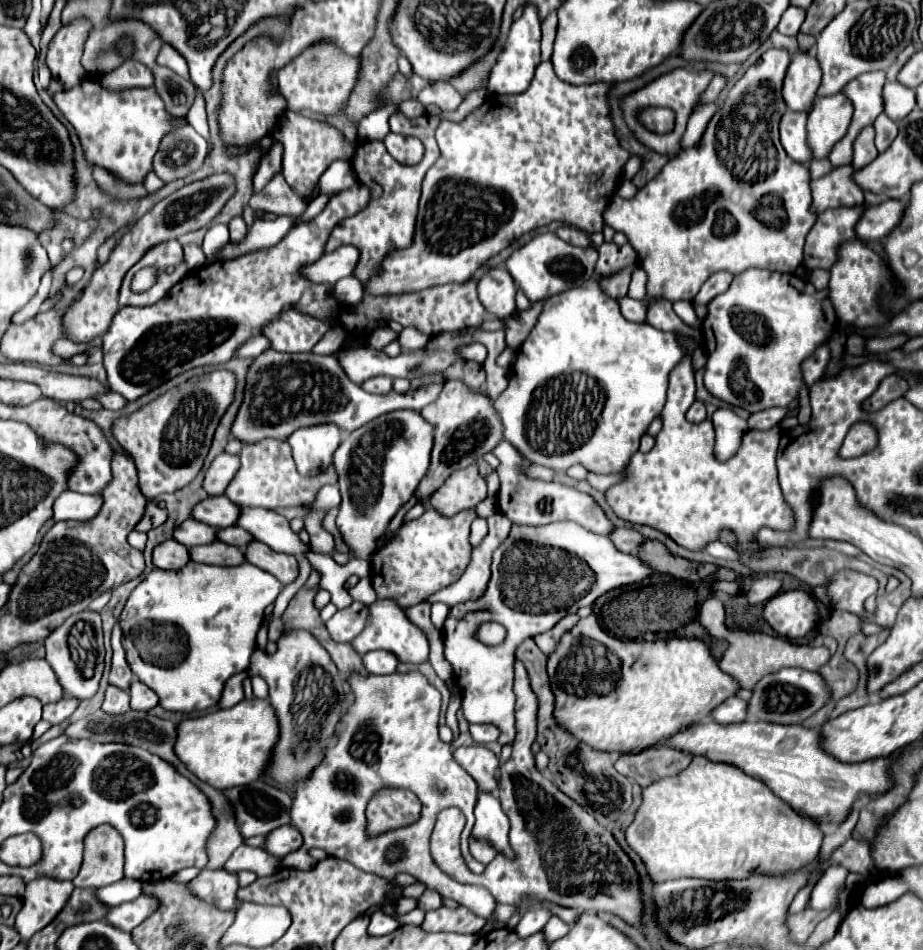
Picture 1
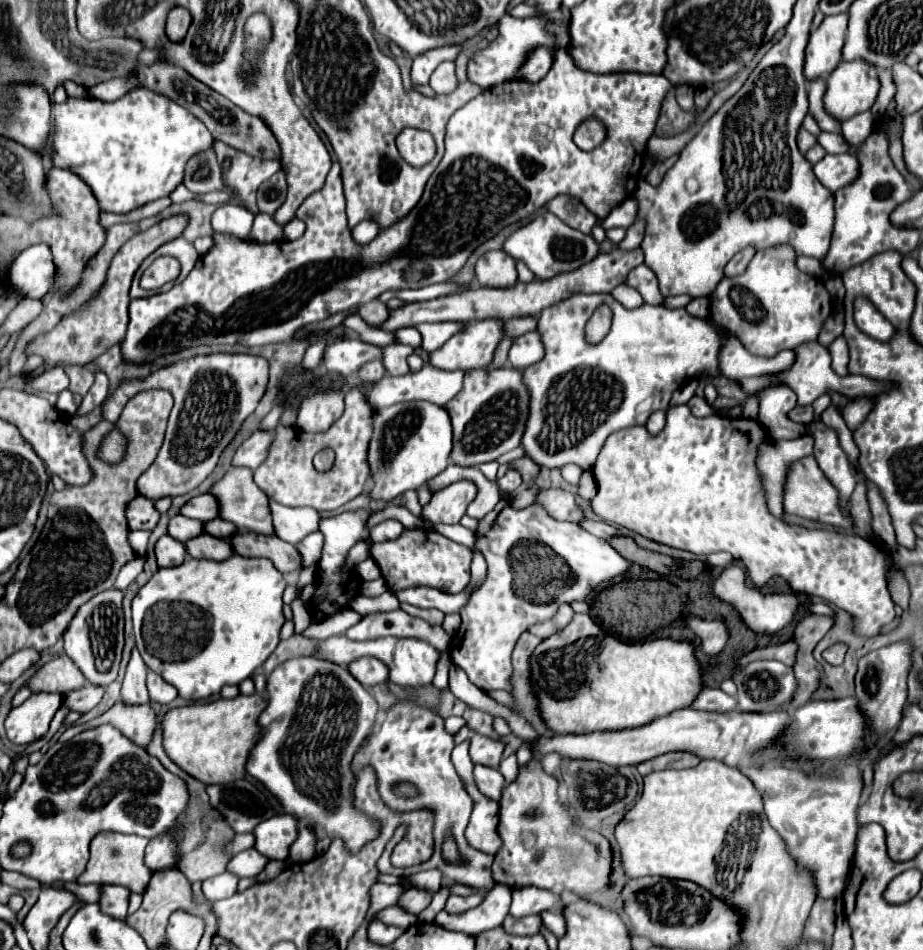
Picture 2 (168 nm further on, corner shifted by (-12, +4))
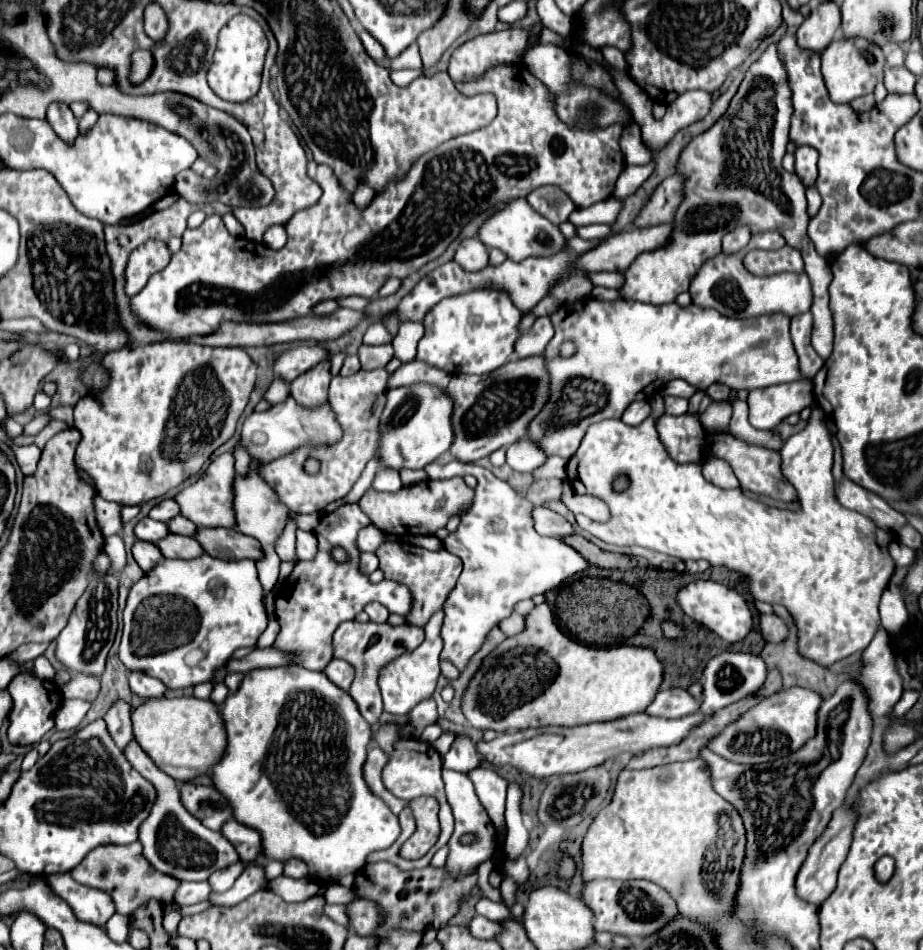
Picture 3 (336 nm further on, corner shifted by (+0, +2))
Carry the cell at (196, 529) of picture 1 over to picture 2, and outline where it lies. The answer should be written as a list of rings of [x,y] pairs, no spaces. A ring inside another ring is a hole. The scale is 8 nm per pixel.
[[[172,516],[168,522],[168,536],[172,536],[178,542],[188,542],[192,536],[202,534],[202,522],[200,520],[188,520],[186,516]]]

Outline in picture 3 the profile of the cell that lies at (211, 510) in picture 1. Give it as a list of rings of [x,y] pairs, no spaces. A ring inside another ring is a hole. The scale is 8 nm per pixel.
[[[162,500],[158,506],[150,510],[150,518],[166,522],[166,524],[176,516],[180,516],[180,506],[176,506],[176,500]]]

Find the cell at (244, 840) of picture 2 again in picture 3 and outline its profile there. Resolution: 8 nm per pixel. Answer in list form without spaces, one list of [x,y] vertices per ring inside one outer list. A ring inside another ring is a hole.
[[[136,740],[128,742],[128,748],[122,750],[128,762],[146,778],[150,780],[156,790],[158,798],[152,806],[150,816],[140,826],[140,842],[144,846],[144,856],[152,862],[152,866],[164,874],[172,874],[180,880],[208,880],[208,876],[220,868],[226,868],[234,862],[238,862],[236,848],[220,834],[212,832],[206,826],[202,826],[200,820],[196,820],[180,802],[180,794],[176,790],[176,784],[170,776],[160,772],[152,758],[138,746]]]

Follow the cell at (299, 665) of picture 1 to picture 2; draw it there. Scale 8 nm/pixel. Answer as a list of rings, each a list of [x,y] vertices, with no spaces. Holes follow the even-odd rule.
[[[300,656],[276,666],[266,678],[266,708],[258,716],[260,736],[250,752],[246,772],[278,798],[278,812],[292,814],[298,824],[340,838],[352,854],[378,838],[382,824],[354,806],[354,754],[376,724],[378,704],[346,668]]]

